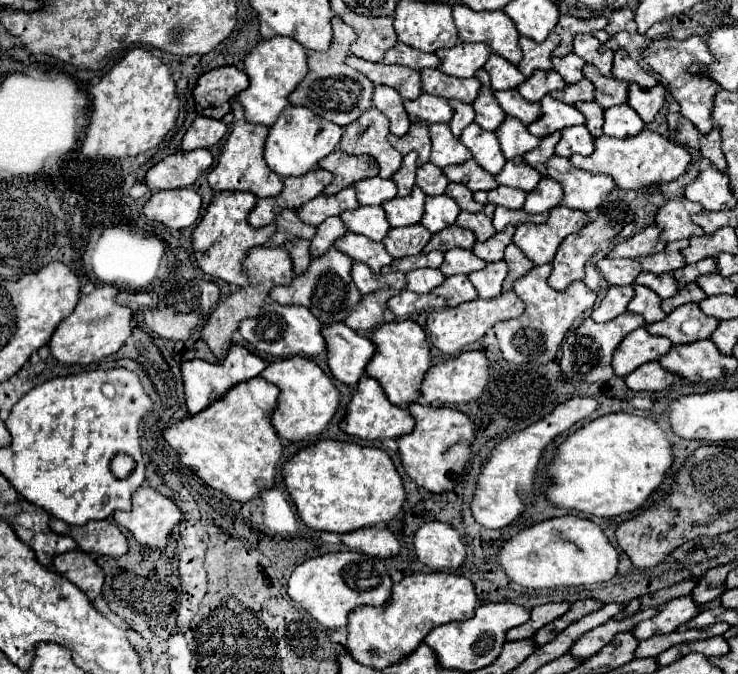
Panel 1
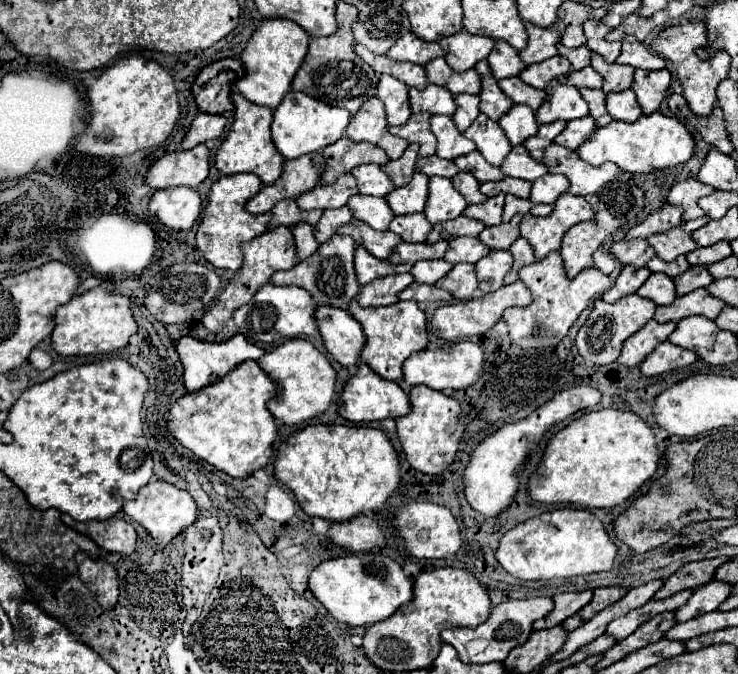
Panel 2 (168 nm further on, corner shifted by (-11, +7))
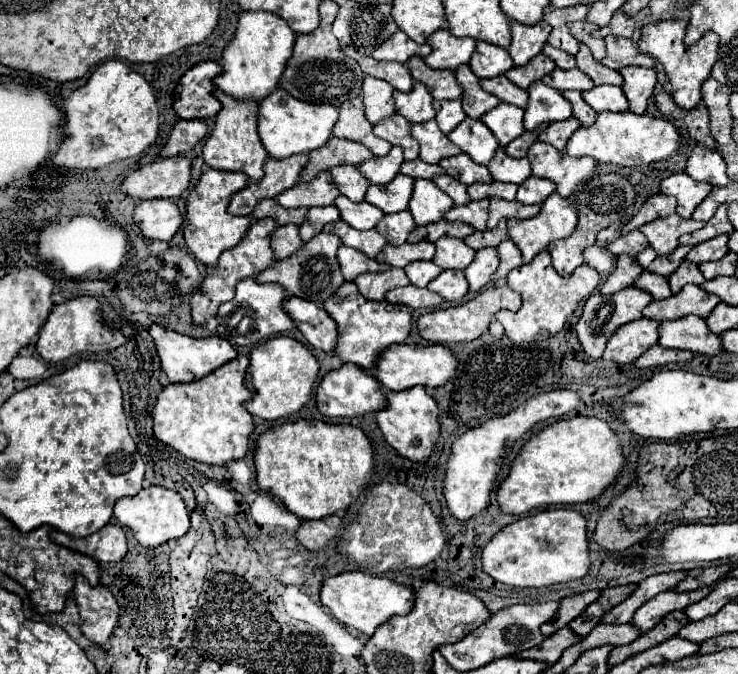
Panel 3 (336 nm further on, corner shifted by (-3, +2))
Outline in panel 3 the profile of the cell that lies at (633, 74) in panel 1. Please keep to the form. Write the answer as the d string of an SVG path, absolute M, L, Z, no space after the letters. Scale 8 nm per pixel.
M607 35L605 37L605 45L607 45L607 55L605 59L601 59L601 63L609 69L621 69L627 65L639 65L639 67L655 67L655 61L641 53L631 39L625 37L615 37L615 35Z

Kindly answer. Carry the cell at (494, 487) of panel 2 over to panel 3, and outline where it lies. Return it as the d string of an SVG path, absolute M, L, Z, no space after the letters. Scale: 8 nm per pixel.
M557 389L557 391L541 393L541 395L535 395L535 399L527 399L527 403L521 403L515 411L511 411L511 415L489 419L483 425L467 429L465 433L461 433L453 441L451 455L449 455L447 465L445 465L443 497L447 501L449 513L459 521L471 519L473 515L481 513L489 503L493 481L497 477L499 461L505 453L507 439L521 439L535 423L545 421L549 417L561 417L569 411L573 411L577 407L577 403L579 403L579 395L573 391Z

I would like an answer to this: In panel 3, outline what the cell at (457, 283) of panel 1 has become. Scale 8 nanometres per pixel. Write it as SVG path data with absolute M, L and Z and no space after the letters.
M447 269L443 271L437 279L433 279L429 285L429 291L439 293L443 299L447 301L459 301L465 297L465 293L469 291L469 283L463 275L463 271L453 271Z

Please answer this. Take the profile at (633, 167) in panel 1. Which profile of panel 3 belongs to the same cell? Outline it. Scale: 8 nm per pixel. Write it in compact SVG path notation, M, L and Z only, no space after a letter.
M601 111L591 127L579 127L575 135L567 141L567 153L573 157L589 155L599 163L613 163L621 167L631 165L649 165L661 159L667 159L679 145L679 133L675 125L667 119L651 117L651 115L635 115L631 111L611 113Z

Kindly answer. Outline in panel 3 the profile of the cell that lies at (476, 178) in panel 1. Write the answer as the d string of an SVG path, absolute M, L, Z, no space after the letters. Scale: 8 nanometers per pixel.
M465 153L441 159L439 165L445 169L447 175L451 175L453 179L457 179L457 181L461 181L465 185L471 185L471 183L491 183L493 181L489 169L485 165L473 163L471 157L465 155Z

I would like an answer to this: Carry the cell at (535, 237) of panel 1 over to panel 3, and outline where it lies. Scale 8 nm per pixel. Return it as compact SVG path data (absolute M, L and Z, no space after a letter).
M553 193L541 205L541 211L531 219L509 219L507 229L513 243L523 253L523 263L529 263L551 241L565 239L577 225L577 213L567 199Z

